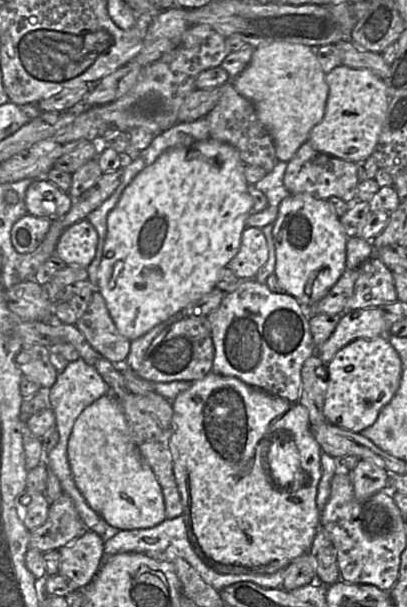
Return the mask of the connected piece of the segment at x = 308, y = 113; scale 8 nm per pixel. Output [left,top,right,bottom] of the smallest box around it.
[229,41,329,162]

